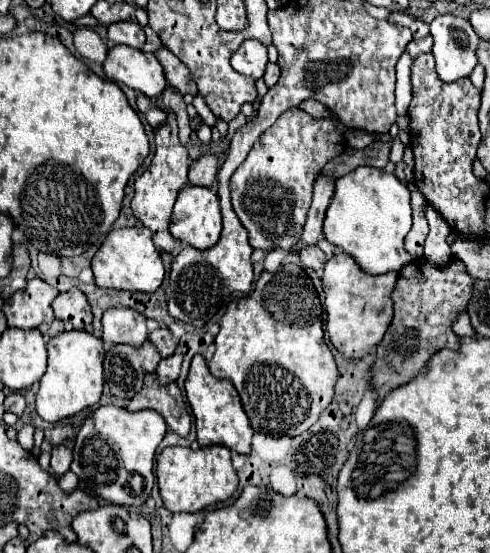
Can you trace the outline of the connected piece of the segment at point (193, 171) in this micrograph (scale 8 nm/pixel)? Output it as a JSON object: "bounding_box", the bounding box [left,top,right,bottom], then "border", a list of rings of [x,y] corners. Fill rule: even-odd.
{"bounding_box":[189,153,223,187],"border":[[[205,153],[203,157],[195,159],[189,167],[189,183],[201,187],[213,187],[221,159],[223,155],[213,155],[213,153]]]}

